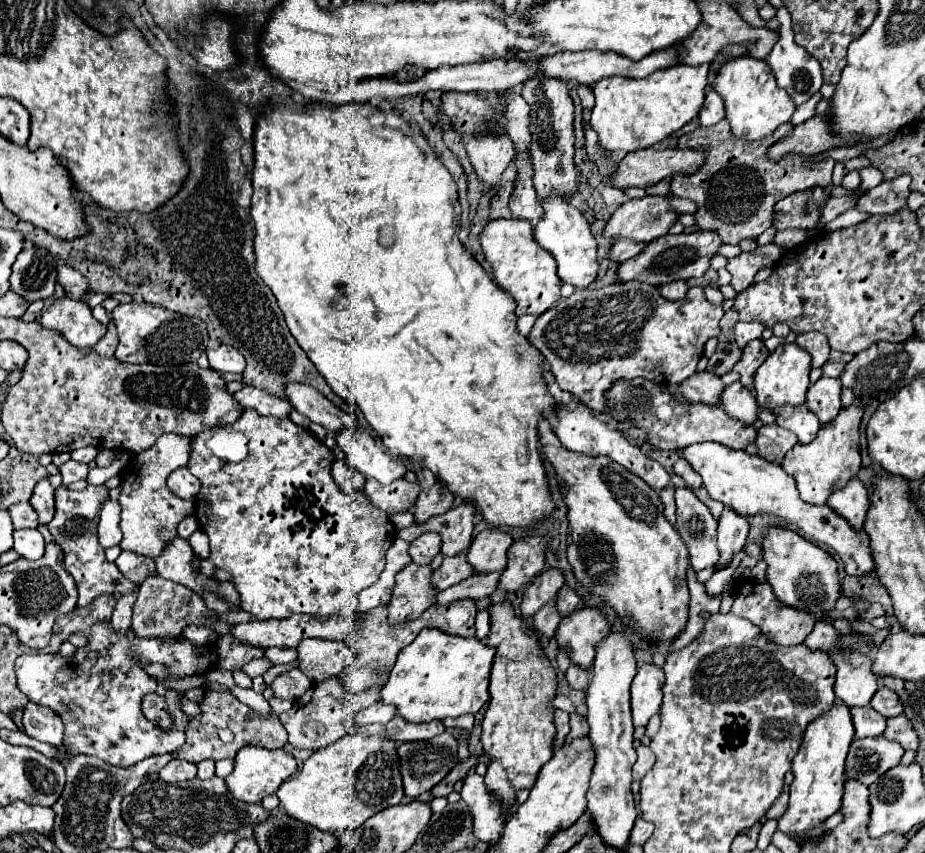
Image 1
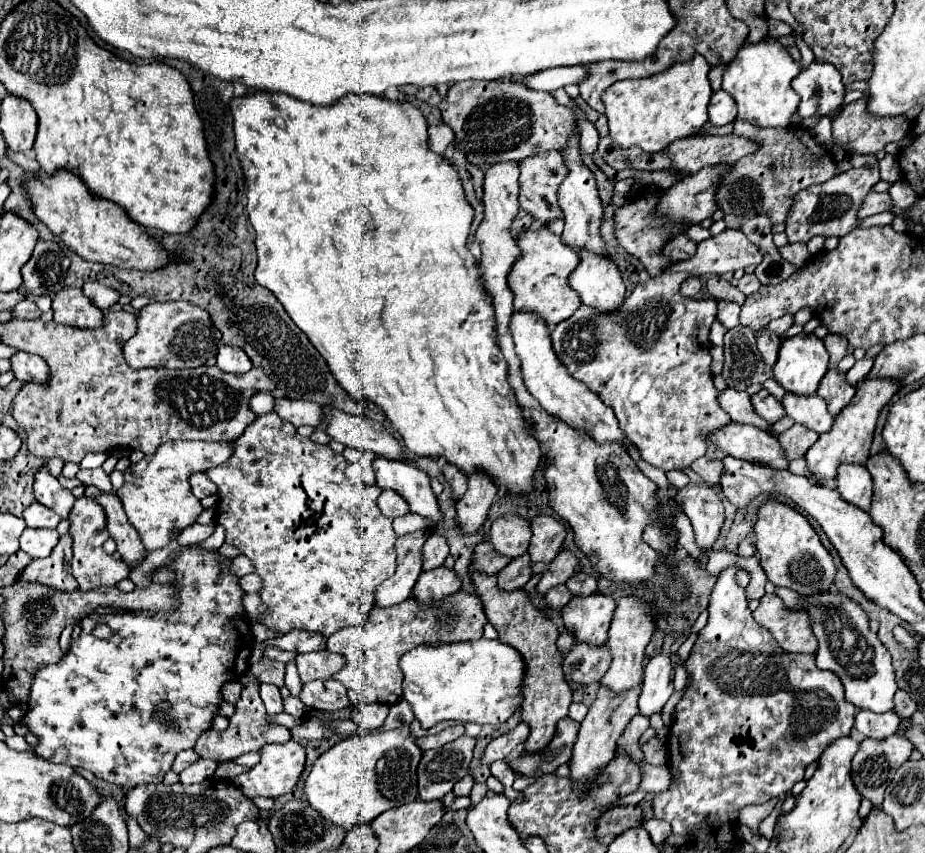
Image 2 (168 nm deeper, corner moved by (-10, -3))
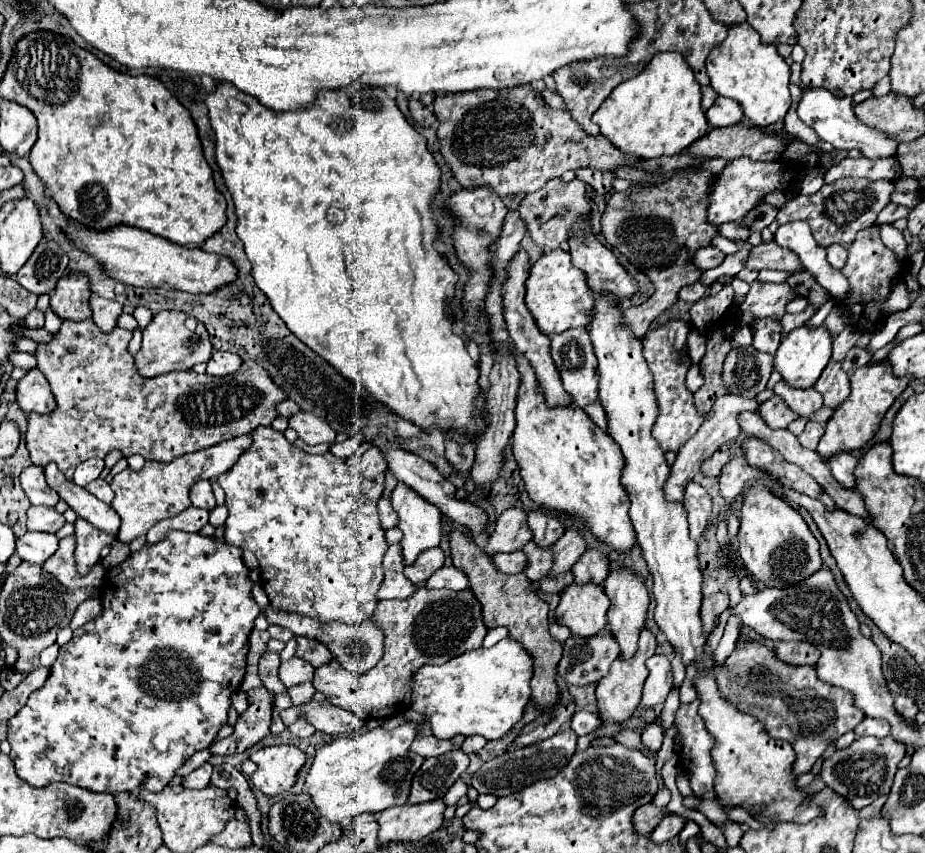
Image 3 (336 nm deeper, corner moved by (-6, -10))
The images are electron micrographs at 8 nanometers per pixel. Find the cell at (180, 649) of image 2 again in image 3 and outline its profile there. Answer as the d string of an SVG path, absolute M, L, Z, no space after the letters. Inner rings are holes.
M171 532L165 540L155 546L143 546L137 554L131 554L123 564L111 568L101 584L101 604L103 612L87 622L83 628L73 632L69 644L61 646L59 658L51 666L47 682L35 690L27 704L9 720L9 734L7 740L11 742L11 760L23 776L33 786L47 786L49 782L69 782L91 792L161 792L169 780L175 776L175 770L191 758L197 750L207 748L215 738L221 726L227 722L227 710L231 708L229 696L239 690L245 668L247 668L247 654L249 654L249 634L253 630L253 620L261 612L251 596L253 582L249 580L249 570L241 560L239 548L227 548L225 542L215 538L205 538L201 534L187 534L187 532Z

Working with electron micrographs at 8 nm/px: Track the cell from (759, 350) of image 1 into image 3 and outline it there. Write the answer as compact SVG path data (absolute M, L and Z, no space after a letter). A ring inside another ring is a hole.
M767 320L767 324L759 324L759 328L753 330L753 346L761 352L775 354L781 344L781 328L779 322Z

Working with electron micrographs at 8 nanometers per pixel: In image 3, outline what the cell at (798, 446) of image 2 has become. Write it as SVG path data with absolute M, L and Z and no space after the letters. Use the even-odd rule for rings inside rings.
M807 422L803 434L799 434L799 444L803 448L807 448L807 450L815 450L821 436L823 436L823 424L819 424L819 422Z

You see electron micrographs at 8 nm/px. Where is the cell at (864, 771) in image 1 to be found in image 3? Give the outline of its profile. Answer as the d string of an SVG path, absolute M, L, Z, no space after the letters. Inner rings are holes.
M873 736L857 738L849 748L837 750L829 758L823 760L821 778L837 794L845 796L853 808L863 808L863 806L869 806L879 796L889 794L897 766L903 760L903 756L905 756L905 746L895 742L891 736L887 736L887 738L873 738Z

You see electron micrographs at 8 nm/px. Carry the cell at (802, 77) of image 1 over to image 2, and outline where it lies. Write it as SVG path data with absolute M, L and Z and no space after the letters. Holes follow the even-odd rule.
M813 61L809 69L801 71L793 79L793 89L801 97L799 115L801 117L837 117L843 107L845 85L839 71L831 63Z

